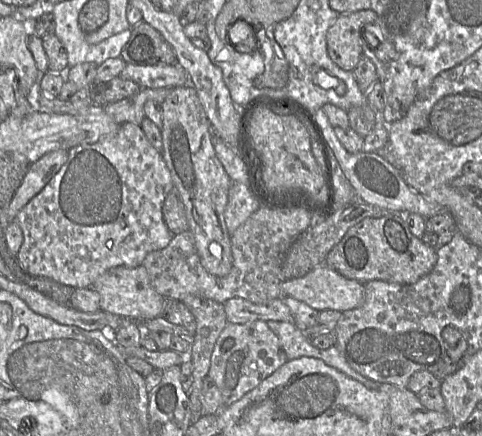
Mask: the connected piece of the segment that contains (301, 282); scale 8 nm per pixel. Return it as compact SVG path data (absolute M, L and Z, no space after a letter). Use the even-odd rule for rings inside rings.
M325 264L319 265L300 278L281 282L281 297L290 297L307 304L318 312L336 310L345 312L360 307L364 303L364 283L348 279Z

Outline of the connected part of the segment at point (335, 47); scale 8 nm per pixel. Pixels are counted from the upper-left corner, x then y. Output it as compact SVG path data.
M370 9L339 14L336 22L327 31L327 51L331 60L341 69L353 71L362 56L362 30L364 25L374 23L377 14Z

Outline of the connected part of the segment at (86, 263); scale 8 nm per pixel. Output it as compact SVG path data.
M130 122L123 123L115 133L102 138L94 144L79 145L68 150L68 159L61 169L39 193L19 211L14 220L16 220L21 227L24 240L17 253L17 259L26 273L36 277L49 278L73 288L83 288L93 285L100 275L114 267L137 267L142 265L148 253L165 248L174 236L167 227L162 214L165 197L173 187L172 176L162 153L151 145L139 125Z

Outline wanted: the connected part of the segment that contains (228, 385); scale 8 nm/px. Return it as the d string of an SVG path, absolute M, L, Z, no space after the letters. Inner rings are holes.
M265 321L227 323L215 343L207 376L213 379L221 391L224 406L229 406L256 388L287 361L277 335L270 330Z

